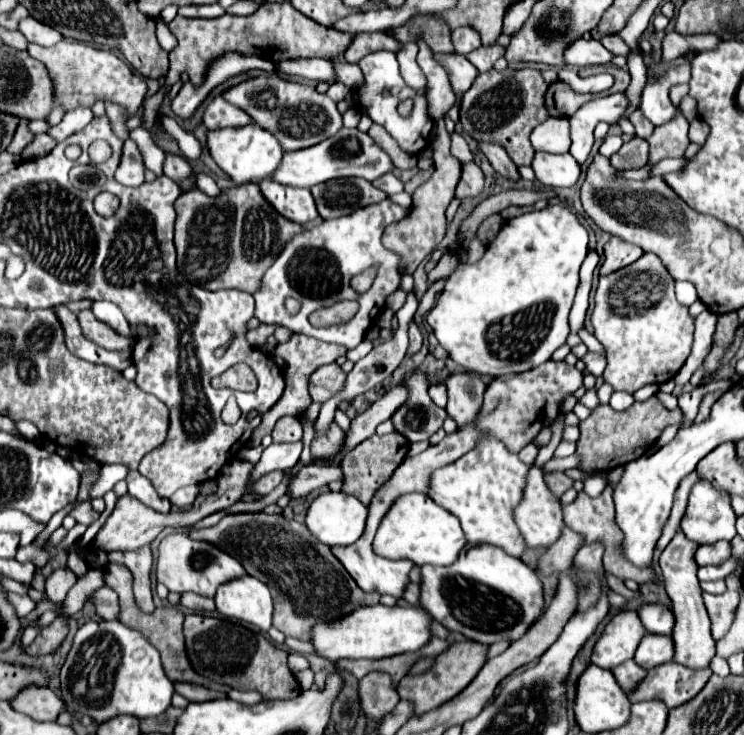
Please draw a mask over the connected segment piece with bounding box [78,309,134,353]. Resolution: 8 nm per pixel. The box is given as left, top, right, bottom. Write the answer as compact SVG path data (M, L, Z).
M90 309L80 311L78 313L78 321L82 325L84 337L94 341L96 345L112 351L127 351L131 353L134 342L133 338L124 337L124 335L116 333L112 327L108 327L100 319L96 319Z

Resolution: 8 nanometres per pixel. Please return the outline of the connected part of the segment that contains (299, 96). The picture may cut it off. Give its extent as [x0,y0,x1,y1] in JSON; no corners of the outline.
[224,75,344,151]

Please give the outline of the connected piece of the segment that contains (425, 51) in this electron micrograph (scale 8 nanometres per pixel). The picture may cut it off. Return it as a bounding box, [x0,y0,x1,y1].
[418,41,456,121]

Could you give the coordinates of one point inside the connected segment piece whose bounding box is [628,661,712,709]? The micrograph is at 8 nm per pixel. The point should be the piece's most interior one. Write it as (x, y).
(673, 684)

